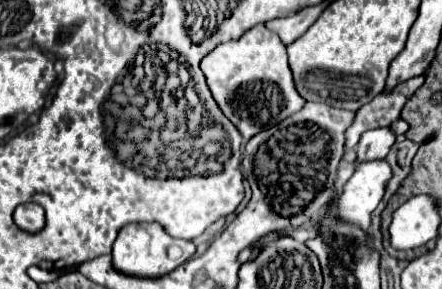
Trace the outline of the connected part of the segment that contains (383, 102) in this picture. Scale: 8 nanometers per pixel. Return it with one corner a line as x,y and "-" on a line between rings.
424,75
412,77
404,83
398,83
392,91
382,91
368,105
360,107
356,111
352,125
346,131
346,145
344,145
346,155
344,157
350,157
354,153
354,147
364,131
376,129
376,127
388,127
392,121
396,121
400,117
404,103
414,95
414,91
422,83
424,83

